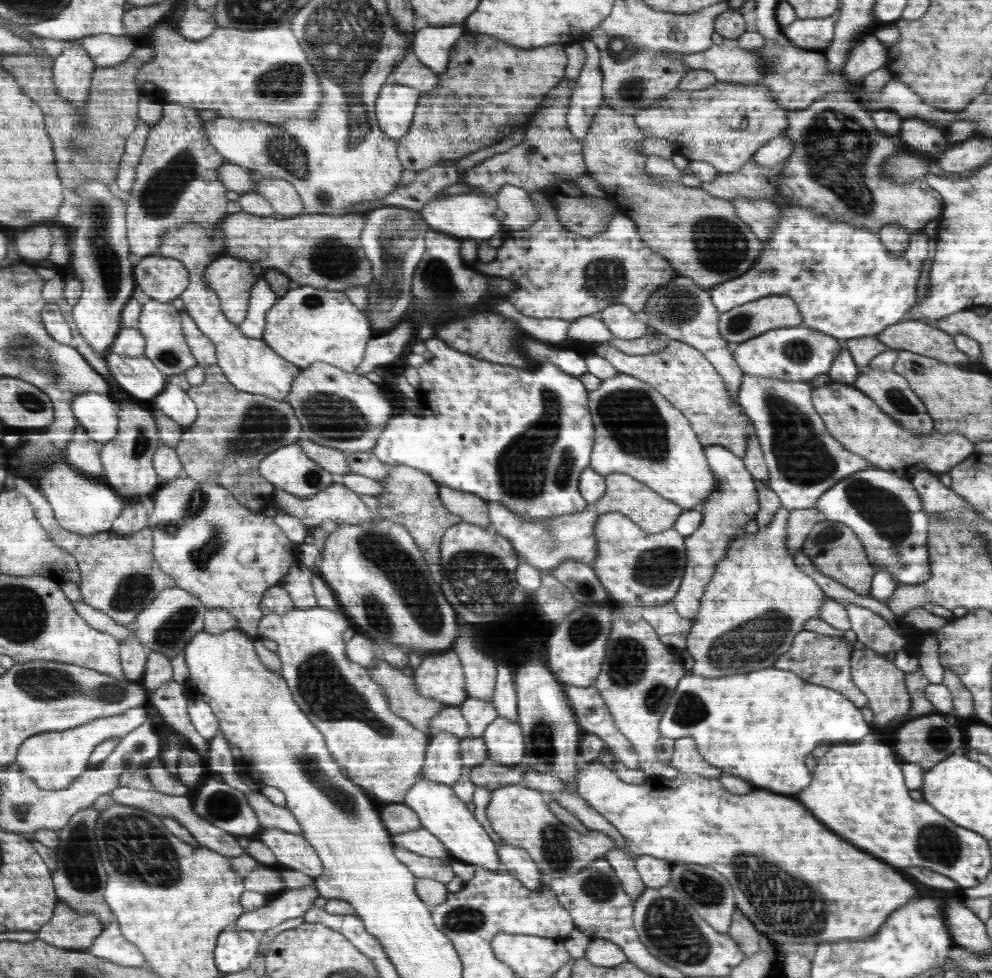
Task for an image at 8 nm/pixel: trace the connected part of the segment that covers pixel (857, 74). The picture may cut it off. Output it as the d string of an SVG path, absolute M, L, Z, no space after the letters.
M872 33L859 40L844 66L844 74L852 78L852 82L860 82L866 74L878 70L886 61L886 45L883 45Z

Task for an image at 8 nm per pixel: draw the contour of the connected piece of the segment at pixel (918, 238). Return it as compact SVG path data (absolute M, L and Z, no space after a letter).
M787 204L787 207L783 209L779 208L780 218L778 218L778 226L776 230L772 232L770 240L763 244L762 254L756 262L751 264L751 268L742 273L742 276L730 280L730 282L724 282L710 290L711 298L715 303L717 310L722 314L729 310L735 309L736 307L746 305L752 301L758 301L762 297L773 297L773 296L788 296L793 298L797 304L797 307L801 310L804 321L803 324L814 330L819 330L824 334L832 335L834 338L839 339L841 342L845 342L851 338L860 338L867 336L875 336L875 334L882 333L887 326L895 325L900 322L908 311L912 309L913 304L917 302L917 284L920 278L920 272L922 270L922 264L924 260L928 258L928 236L926 234L912 234L909 238L909 248L904 250L902 256L894 256L890 254L884 243L880 242L879 234L872 234L870 230L864 230L864 228L854 228L850 224L840 224L840 222L830 222L828 218L816 214L816 211L811 211L806 207L796 206Z

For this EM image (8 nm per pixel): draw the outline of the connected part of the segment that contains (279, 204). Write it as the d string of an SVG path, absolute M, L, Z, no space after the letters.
M270 176L258 182L258 192L277 214L283 217L303 215L304 202L293 183Z

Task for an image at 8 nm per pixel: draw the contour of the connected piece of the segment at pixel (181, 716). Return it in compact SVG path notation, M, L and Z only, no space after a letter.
M173 679L152 691L148 697L148 702L162 716L163 724L178 732L178 734L182 734L187 743L198 751L201 758L206 762L210 742L204 741L196 733L195 727L192 726L190 716L187 714L189 701L186 685Z

